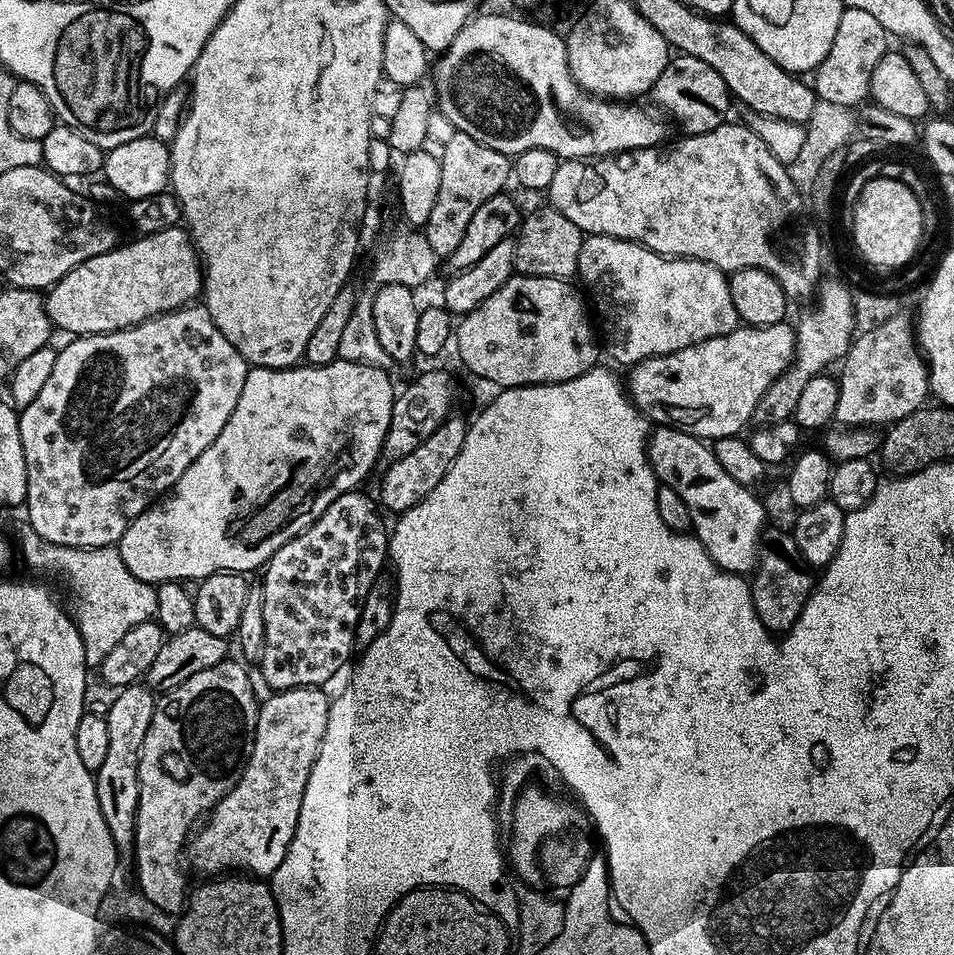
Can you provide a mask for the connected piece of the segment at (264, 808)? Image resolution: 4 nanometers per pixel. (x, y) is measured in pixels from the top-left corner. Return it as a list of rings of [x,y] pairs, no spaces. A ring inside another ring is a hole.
[[[320,686],[288,688],[284,692],[273,691],[272,697],[265,704],[263,701],[259,705],[256,727],[250,736],[250,751],[247,753],[240,780],[234,786],[234,790],[227,792],[216,803],[210,813],[212,821],[187,841],[187,863],[189,860],[198,871],[205,872],[208,876],[228,872],[231,868],[241,868],[244,871],[241,873],[251,874],[256,878],[271,877],[272,873],[278,870],[278,866],[282,866],[282,858],[286,858],[288,847],[294,838],[294,830],[298,826],[302,794],[306,790],[310,770],[322,746],[322,738],[326,734],[330,696],[324,691],[325,689]]]

